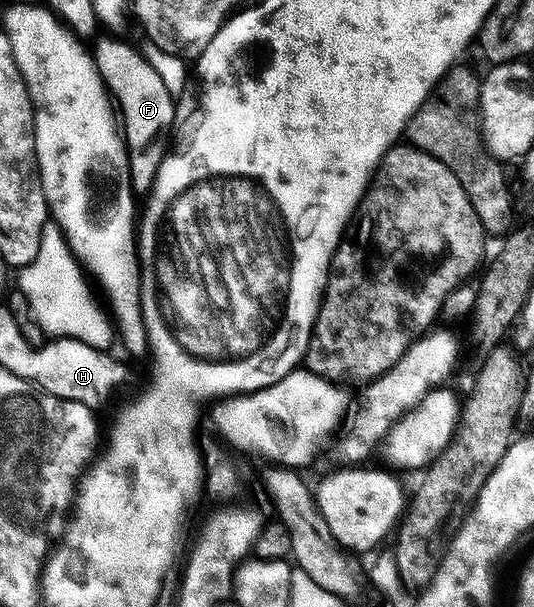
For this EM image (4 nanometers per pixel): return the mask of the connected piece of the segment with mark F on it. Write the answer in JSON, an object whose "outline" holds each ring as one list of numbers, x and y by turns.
{"outline":[[106,37,110,38,100,39,98,47,93,47,94,62,98,66,98,75,106,83,106,88,110,91,113,101,120,111,120,126,124,131,127,149,130,151,131,181,134,183,135,191,146,192,154,185,156,172,162,161,165,160,168,147,172,142,172,131,176,126,176,117,174,118,176,100,169,94,168,88,164,86,164,81,160,80,159,73,144,58,137,45,129,46,126,42,117,42,114,39,117,37]]}

